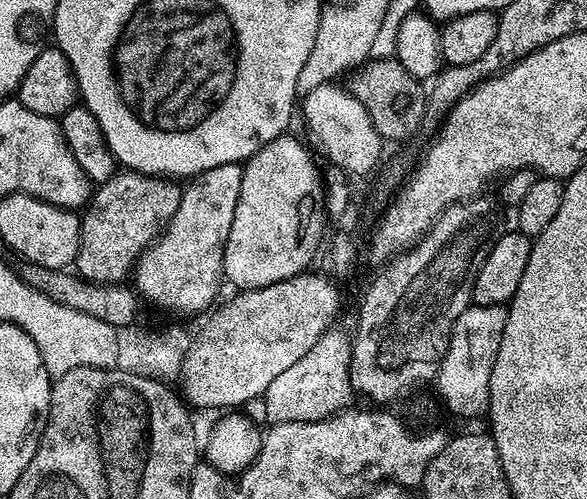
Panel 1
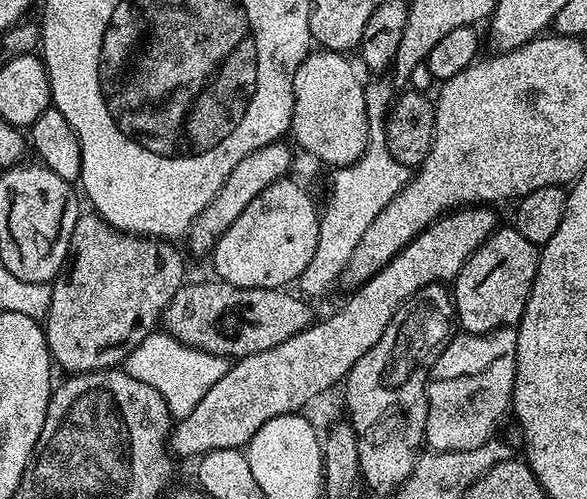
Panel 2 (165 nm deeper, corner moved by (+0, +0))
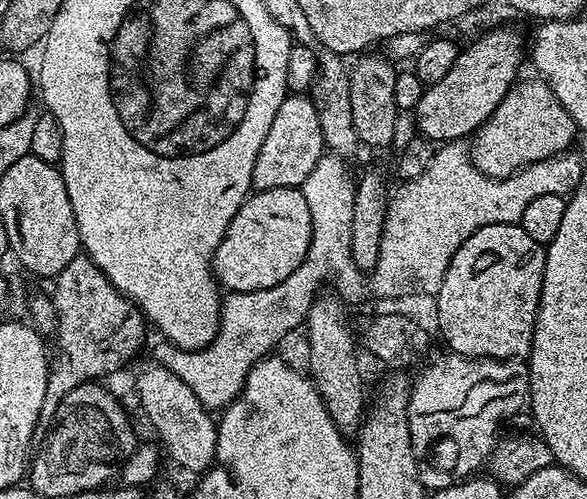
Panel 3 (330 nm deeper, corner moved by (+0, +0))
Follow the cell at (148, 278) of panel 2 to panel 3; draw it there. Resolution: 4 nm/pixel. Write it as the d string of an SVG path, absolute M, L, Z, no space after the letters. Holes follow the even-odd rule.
M81 254L67 264L54 278L50 297L56 311L56 348L60 353L54 356L48 370L46 398L42 398L42 410L38 414L33 445L43 444L52 426L52 419L66 394L79 384L99 381L99 376L116 372L127 360L136 356L144 344L144 313L132 301L115 288L94 266L94 262Z

